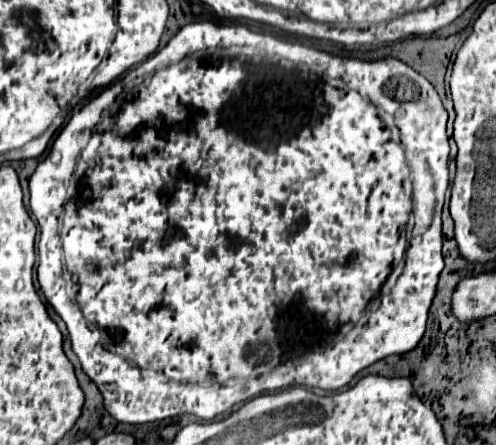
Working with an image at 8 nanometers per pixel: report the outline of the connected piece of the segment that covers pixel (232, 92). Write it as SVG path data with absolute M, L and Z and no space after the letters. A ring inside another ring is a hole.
M211 21L189 23L167 42L165 48L157 50L147 62L141 62L127 74L151 76L125 98L119 98L119 94L129 82L129 76L111 84L103 94L87 102L59 132L47 158L39 162L29 180L31 212L41 228L37 280L47 302L67 324L73 352L85 374L97 384L105 410L117 422L145 424L181 414L213 420L229 414L253 396L289 386L333 392L347 386L357 372L373 362L391 354L405 354L417 346L425 332L427 310L444 268L441 215L450 185L447 110L427 78L391 56L381 60L333 56L302 44L272 26L253 21L230 25ZM363 94L373 94L377 106ZM409 221L413 221L414 228L407 248L405 228ZM392 273L394 286L389 290L387 279ZM383 291L389 291L389 294L381 296L379 308L371 310L367 322L361 324L359 320L363 318L367 304ZM259 376L263 376L263 382L253 382L253 378Z

